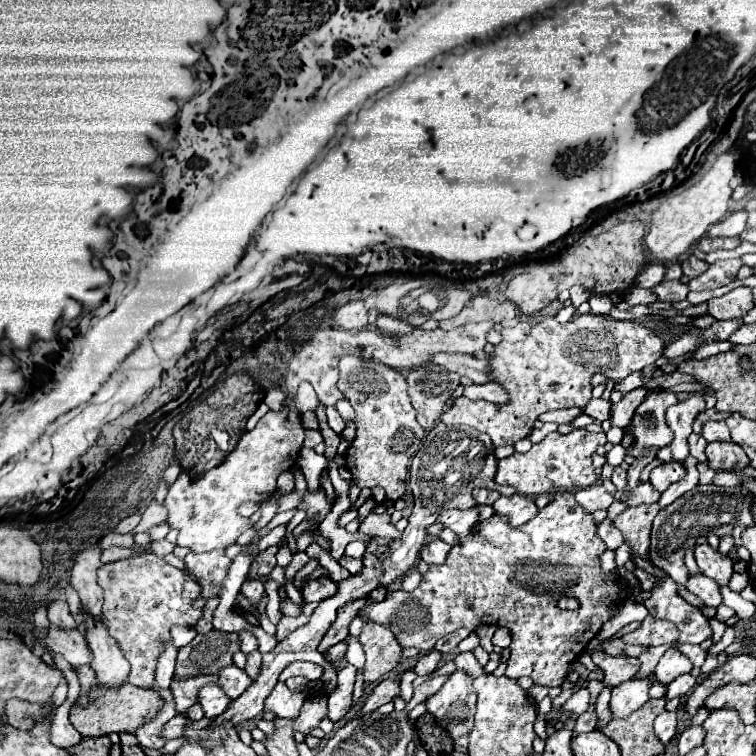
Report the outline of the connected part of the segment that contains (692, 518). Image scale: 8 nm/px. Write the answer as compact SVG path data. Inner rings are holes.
M697 485L695 489L687 491L683 497L661 509L653 519L651 529L651 561L669 571L669 575L685 587L687 583L687 567L683 563L683 555L687 547L693 547L699 537L707 537L715 533L719 539L731 535L737 525L753 525L753 505L755 497L749 491L743 493L729 493L727 487L719 485Z

